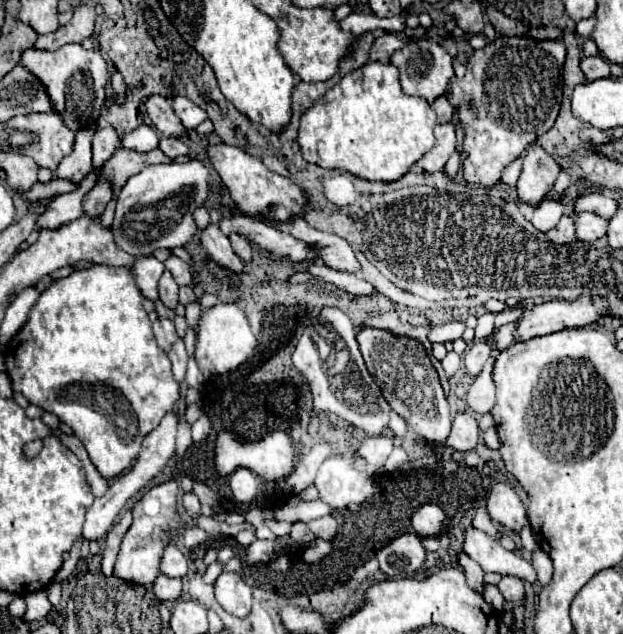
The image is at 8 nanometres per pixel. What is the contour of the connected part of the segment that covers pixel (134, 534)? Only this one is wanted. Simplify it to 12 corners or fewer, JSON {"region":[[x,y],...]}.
{"region":[[167,480],[133,506],[135,520],[113,574],[151,586],[169,532],[187,548],[209,538],[183,526],[179,482]]}

